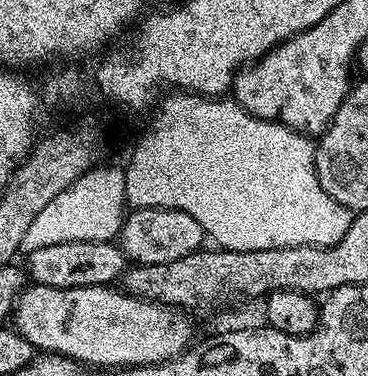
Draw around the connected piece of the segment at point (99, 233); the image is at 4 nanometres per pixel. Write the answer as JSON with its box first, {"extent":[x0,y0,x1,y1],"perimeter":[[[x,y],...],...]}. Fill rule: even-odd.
{"extent":[28,167,128,248],"perimeter":[[[91,167],[74,182],[40,214],[36,214],[36,222],[32,222],[28,244],[30,248],[40,246],[60,246],[62,240],[83,240],[84,242],[113,241],[122,230],[122,221],[128,215],[126,202],[126,174],[121,167]]]}

